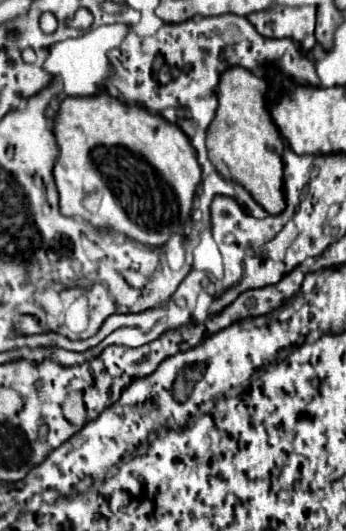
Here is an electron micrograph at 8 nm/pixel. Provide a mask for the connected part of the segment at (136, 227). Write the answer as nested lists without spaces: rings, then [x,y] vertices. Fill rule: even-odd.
[[[98,91],[96,95],[90,95],[90,97],[66,97],[62,99],[58,111],[54,113],[52,117],[54,121],[54,135],[56,135],[56,143],[60,147],[58,151],[58,159],[54,163],[54,169],[52,169],[52,175],[54,175],[54,181],[56,181],[56,189],[58,189],[58,195],[60,195],[60,213],[62,215],[70,215],[70,217],[82,217],[86,219],[88,223],[92,223],[94,227],[112,227],[120,233],[124,233],[126,237],[134,239],[134,241],[140,241],[144,245],[150,245],[150,247],[160,247],[164,245],[172,233],[182,233],[182,217],[186,217],[190,213],[190,207],[192,207],[192,197],[194,197],[194,191],[200,183],[200,165],[196,161],[196,149],[192,147],[190,139],[186,137],[186,133],[178,127],[178,125],[172,125],[168,123],[164,117],[160,117],[158,113],[152,113],[152,111],[144,111],[144,107],[136,107],[136,105],[126,105],[122,103],[118,97],[112,97],[108,91]],[[94,187],[100,187],[102,189],[102,201],[100,201],[100,211],[98,213],[88,213],[80,201],[84,199],[84,195],[94,189]]]

